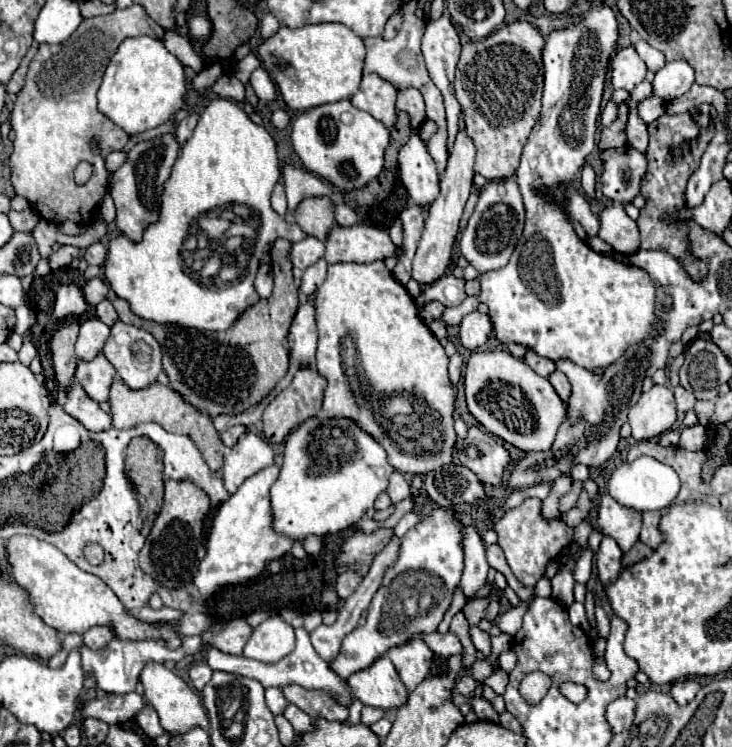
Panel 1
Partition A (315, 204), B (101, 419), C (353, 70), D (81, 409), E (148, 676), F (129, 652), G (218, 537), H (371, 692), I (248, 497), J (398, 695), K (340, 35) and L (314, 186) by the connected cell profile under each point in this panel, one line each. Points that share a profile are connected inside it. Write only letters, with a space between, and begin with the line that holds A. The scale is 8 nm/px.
A
B D
C K
E
F
G I
H J
L

